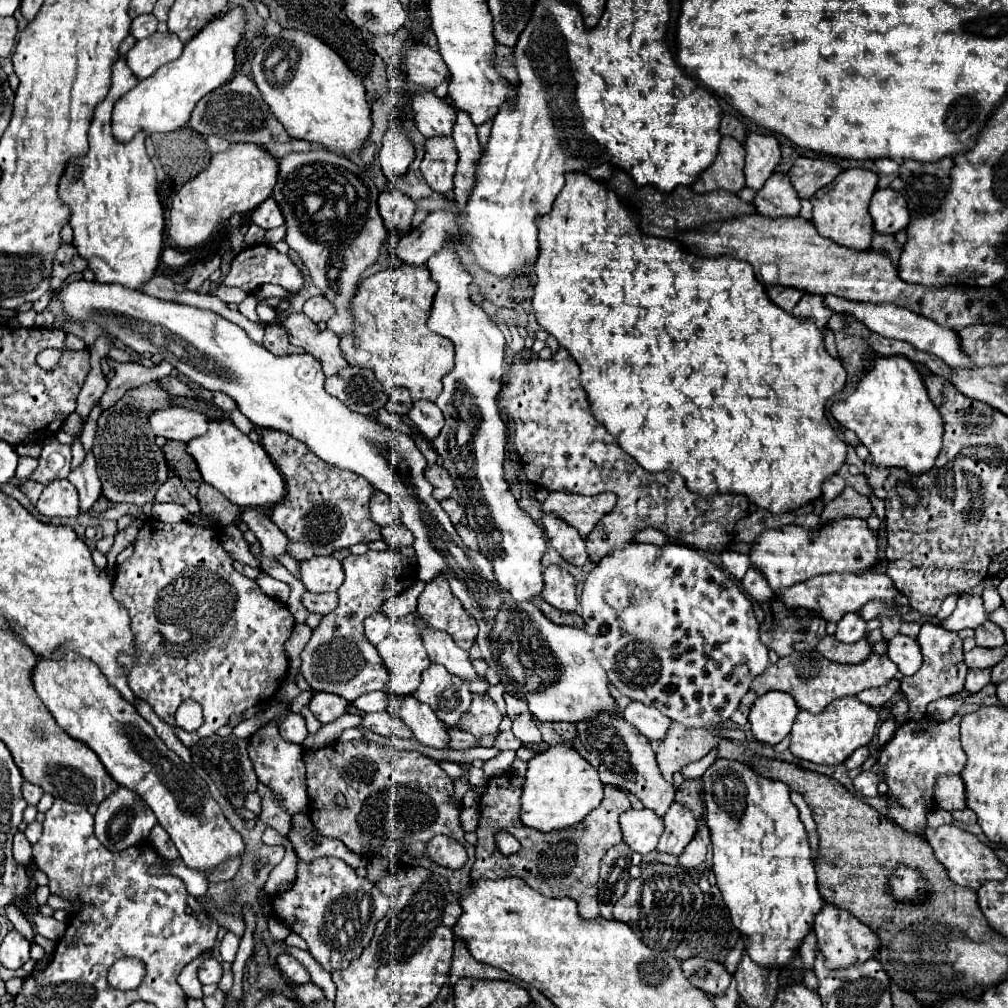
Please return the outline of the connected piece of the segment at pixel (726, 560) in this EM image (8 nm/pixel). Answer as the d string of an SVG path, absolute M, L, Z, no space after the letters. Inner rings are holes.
M723 551L721 553L721 567L731 575L735 577L737 581L741 581L747 573L747 569L751 567L751 559L749 555L745 553L737 553L737 551Z

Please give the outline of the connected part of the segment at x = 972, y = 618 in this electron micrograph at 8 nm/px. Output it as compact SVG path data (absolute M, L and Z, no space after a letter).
M963 593L957 599L955 611L951 613L951 617L947 617L943 621L943 625L949 631L961 631L967 627L975 629L975 627L983 625L985 621L987 621L987 613L985 613L985 605L983 605L983 597Z

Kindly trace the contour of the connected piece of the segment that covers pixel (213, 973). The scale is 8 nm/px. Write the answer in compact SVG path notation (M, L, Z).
M207 959L207 961L199 967L199 981L201 981L203 985L207 985L207 983L217 985L219 979L221 979L221 975L223 975L223 967L221 967L221 963L219 963L217 959Z

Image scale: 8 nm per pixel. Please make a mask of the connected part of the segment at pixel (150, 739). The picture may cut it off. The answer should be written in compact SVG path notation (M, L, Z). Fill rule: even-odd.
M65 653L61 661L41 657L33 671L33 683L39 691L39 699L55 721L69 731L71 737L87 743L119 785L143 797L157 815L161 827L169 833L187 867L211 873L219 863L245 853L241 833L225 819L207 783L189 763L167 749L155 729L107 683L95 663L77 653Z

